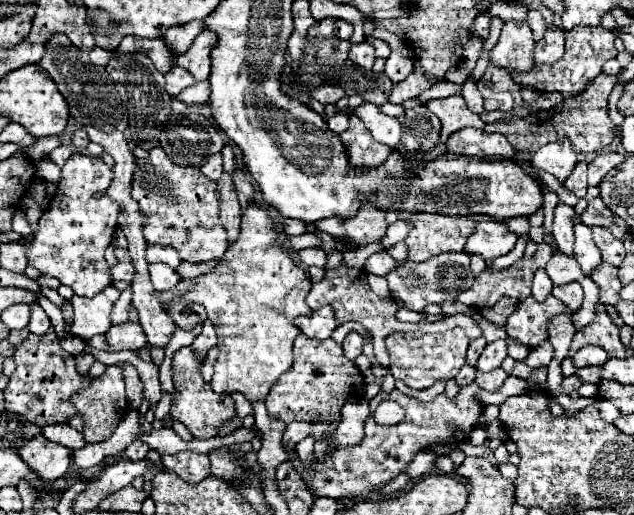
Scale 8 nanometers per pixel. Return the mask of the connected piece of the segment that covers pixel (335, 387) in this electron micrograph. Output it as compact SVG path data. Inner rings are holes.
M299 334L293 346L293 366L285 376L281 376L273 390L265 396L265 406L271 418L283 420L285 424L299 420L299 422L339 422L341 408L347 402L361 402L365 396L365 380L355 362L345 358L343 348L327 338L305 338Z

